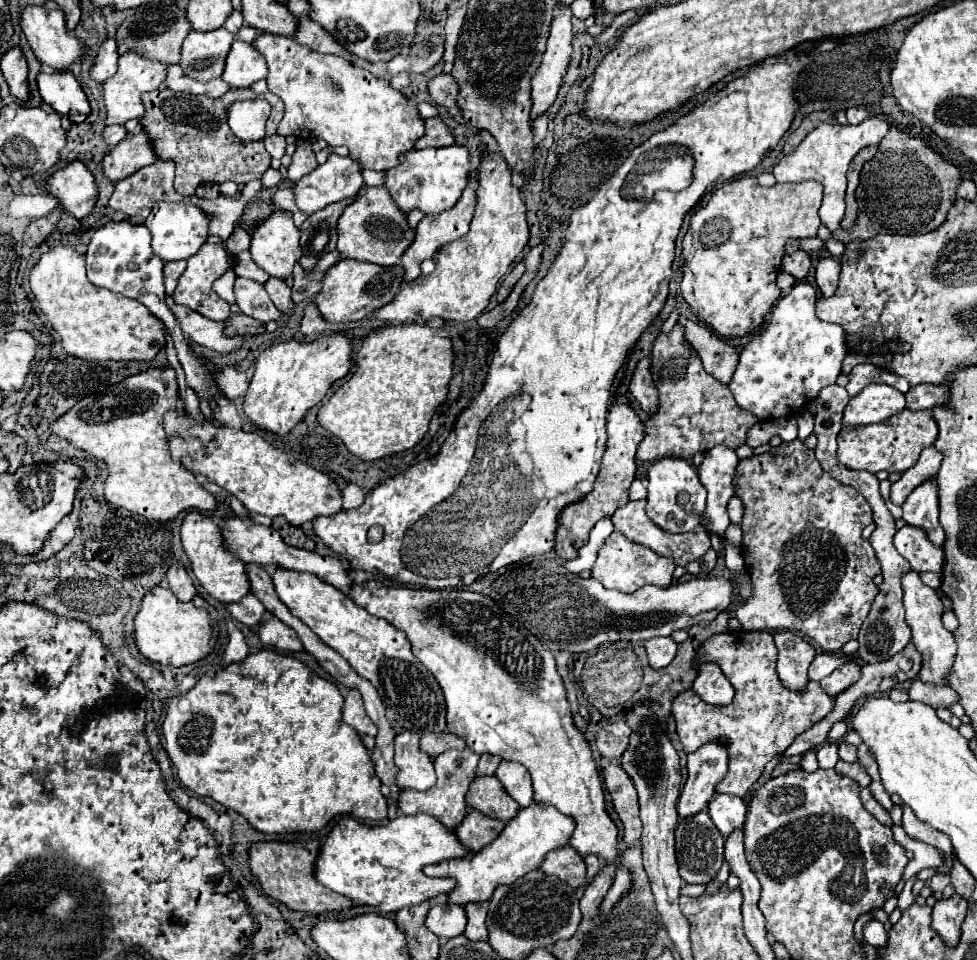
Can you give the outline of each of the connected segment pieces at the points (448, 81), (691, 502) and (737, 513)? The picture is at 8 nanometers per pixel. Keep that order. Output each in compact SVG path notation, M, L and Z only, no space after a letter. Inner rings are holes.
M439 73L429 81L429 95L437 105L443 105L447 109L457 107L457 83L453 75L449 73Z
M663 457L657 459L647 473L647 515L655 525L669 533L683 533L701 527L701 513L705 511L707 493L705 487L699 483L695 467L685 459Z
M733 497L733 501L729 501L727 511L729 511L731 523L733 523L733 525L739 525L739 523L741 523L741 517L743 517L743 503L741 503L741 499L735 499L735 497Z

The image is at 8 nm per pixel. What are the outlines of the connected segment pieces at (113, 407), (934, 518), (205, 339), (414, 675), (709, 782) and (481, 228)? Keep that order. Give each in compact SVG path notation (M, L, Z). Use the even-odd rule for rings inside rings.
M147 369L127 377L101 395L81 399L69 413L51 425L51 431L89 453L89 457L107 463L109 477L105 481L105 499L115 507L135 511L137 515L161 523L189 509L215 511L219 505L217 497L205 491L189 469L171 459L163 415L177 409L177 401L179 389L175 369Z
M927 481L925 485L919 485L905 501L903 505L903 519L907 525L919 527L927 533L927 537L941 545L945 539L945 533L939 525L939 509L937 509L937 481Z
M169 297L169 309L173 309L173 313L177 313L177 319L181 321L183 333L189 339L193 339L195 343L199 343L207 349L219 351L219 353L233 353L243 347L245 337L241 337L241 335L229 337L225 333L225 321L213 321L213 319L201 317L193 309L185 309L181 305L175 305L171 297Z
M277 569L273 573L273 583L279 599L289 607L289 611L325 645L347 659L349 665L379 691L379 697L399 727L419 735L443 733L447 729L443 691L425 665L419 665L419 659L413 655L411 643L403 631L395 629L385 619L373 617L363 607L357 607L345 593L309 573Z
M707 743L693 755L687 755L689 777L677 801L677 813L681 819L707 809L709 799L715 795L715 785L727 773L727 761L727 749L719 743Z
M499 151L485 153L477 165L477 203L471 221L471 229L465 237L441 247L435 255L435 271L427 277L419 275L407 281L391 303L377 309L375 319L385 319L387 325L401 323L427 323L429 319L445 321L471 321L483 313L489 305L497 283L507 275L515 257L529 241L529 229L525 219L525 203L521 191L511 181L511 171Z

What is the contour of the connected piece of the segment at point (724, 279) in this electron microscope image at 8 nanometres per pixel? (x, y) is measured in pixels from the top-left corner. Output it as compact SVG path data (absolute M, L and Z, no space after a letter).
M745 175L741 179L729 181L717 191L713 191L709 203L697 209L691 215L689 233L693 235L695 255L683 265L683 281L681 293L689 303L691 311L699 321L705 321L723 337L743 337L749 331L757 329L765 315L771 311L773 301L781 295L781 289L775 285L775 277L781 267L781 259L785 257L785 247L791 239L807 239L817 237L819 207L823 197L823 185L817 181L801 181L773 187L761 187L753 175Z

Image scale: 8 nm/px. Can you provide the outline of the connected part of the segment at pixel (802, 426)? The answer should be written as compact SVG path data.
M803 409L795 415L795 419L799 423L799 439L805 441L813 433L813 413L809 409Z

